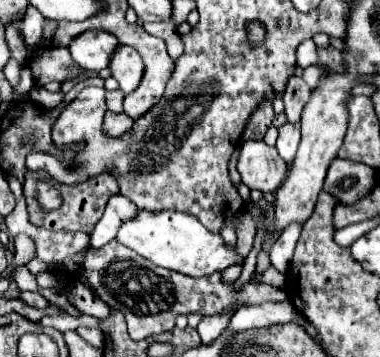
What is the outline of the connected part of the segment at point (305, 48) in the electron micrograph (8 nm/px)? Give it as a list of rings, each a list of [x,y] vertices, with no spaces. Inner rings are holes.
[[[312,39],[305,40],[298,46],[296,57],[296,68],[300,68],[300,70],[304,70],[304,68],[308,68],[308,66],[318,66],[320,72],[326,72],[326,70],[328,70],[328,66],[318,60],[316,44]]]

